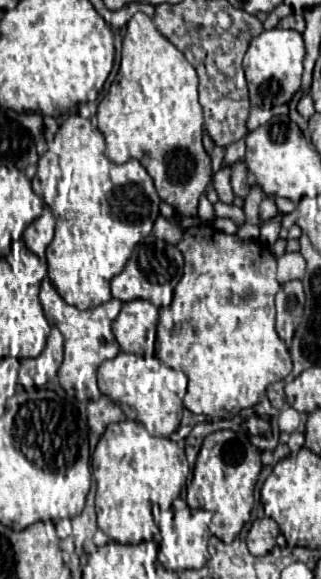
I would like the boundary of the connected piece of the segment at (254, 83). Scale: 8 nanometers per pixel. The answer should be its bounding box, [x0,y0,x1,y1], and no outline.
[243,27,305,109]

